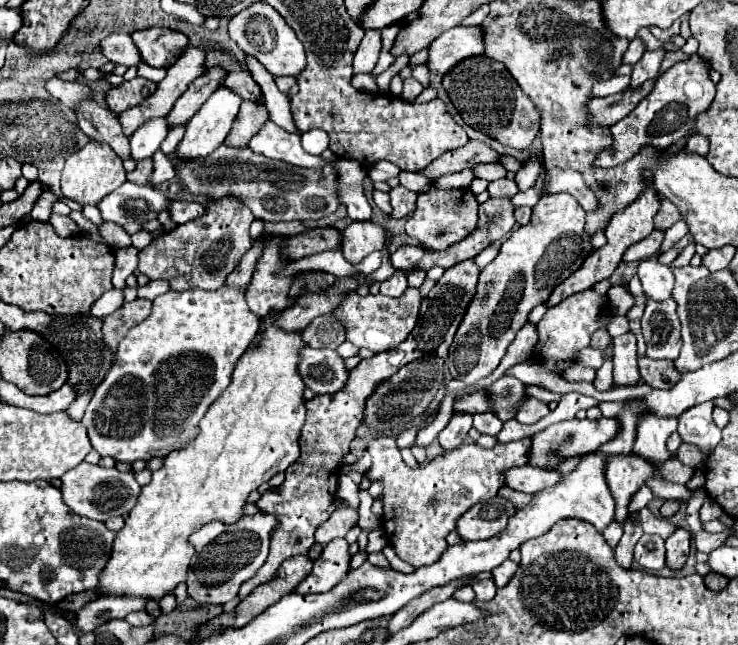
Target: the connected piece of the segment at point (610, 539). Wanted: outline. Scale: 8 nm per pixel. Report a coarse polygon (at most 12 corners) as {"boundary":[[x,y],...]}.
{"boundary":[[611,523],[603,537],[609,547],[617,547],[623,527],[619,523]]}

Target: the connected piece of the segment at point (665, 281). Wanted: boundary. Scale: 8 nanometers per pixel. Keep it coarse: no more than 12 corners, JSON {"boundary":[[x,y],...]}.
{"boundary":[[647,257],[637,271],[647,299],[665,301],[673,291],[669,265]]}

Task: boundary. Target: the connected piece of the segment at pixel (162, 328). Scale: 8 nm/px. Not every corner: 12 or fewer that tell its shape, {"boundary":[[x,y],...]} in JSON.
{"boundary":[[249,285],[167,291],[85,415],[119,463],[197,433],[257,335]]}

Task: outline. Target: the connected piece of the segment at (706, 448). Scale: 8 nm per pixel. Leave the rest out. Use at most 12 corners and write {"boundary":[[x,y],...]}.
{"boundary":[[711,400],[679,415],[679,435],[703,453],[699,469],[721,439]]}

